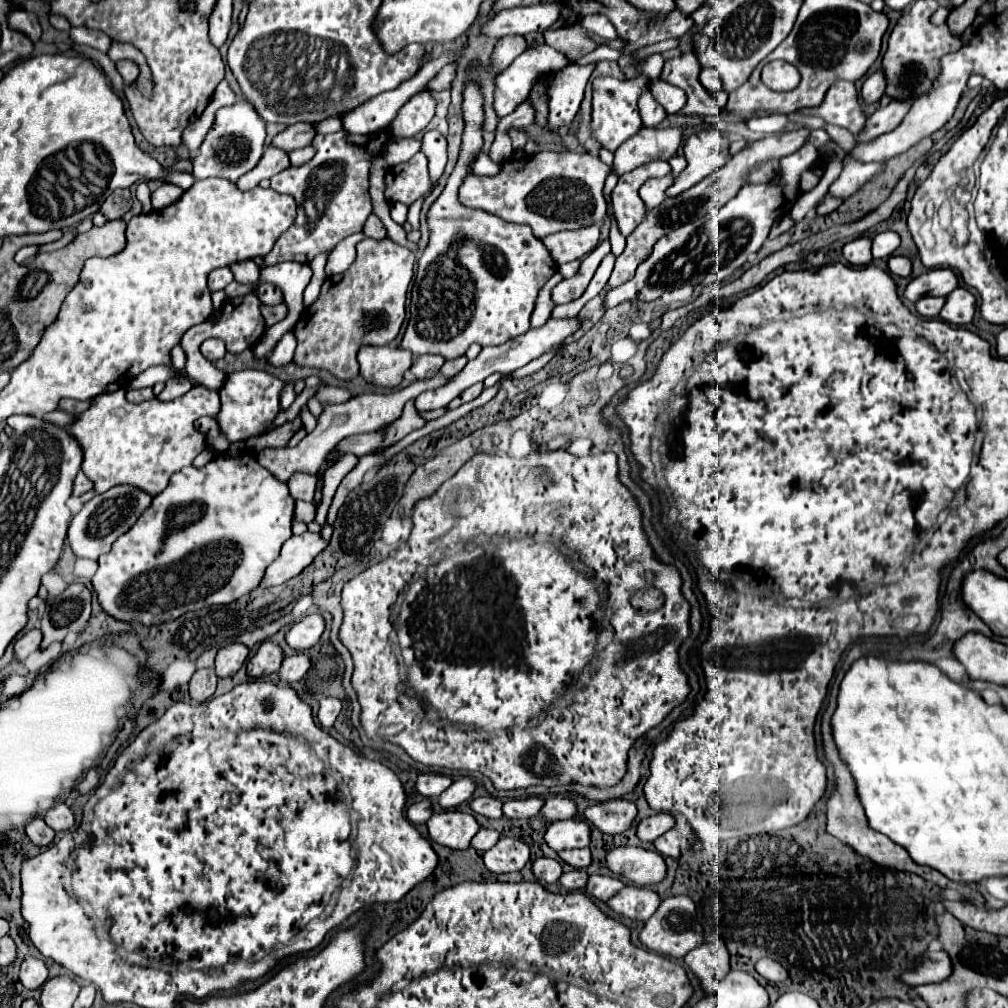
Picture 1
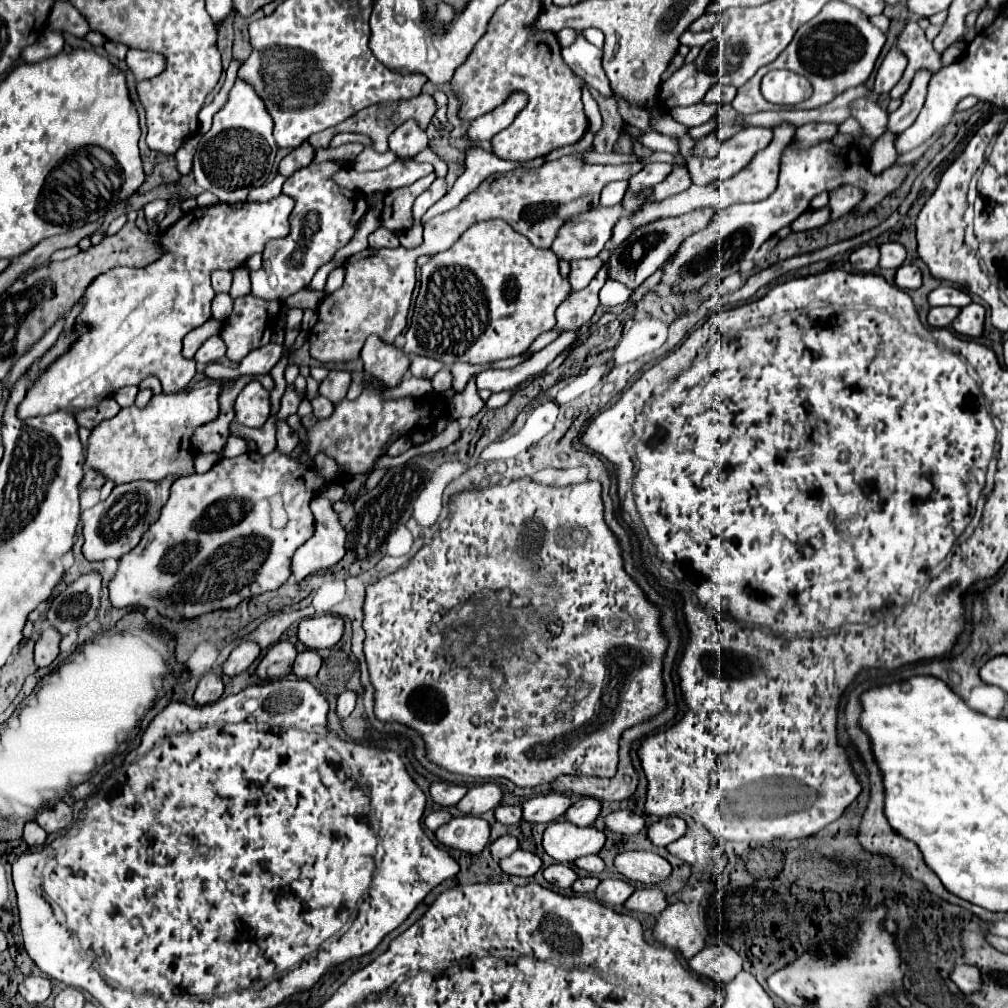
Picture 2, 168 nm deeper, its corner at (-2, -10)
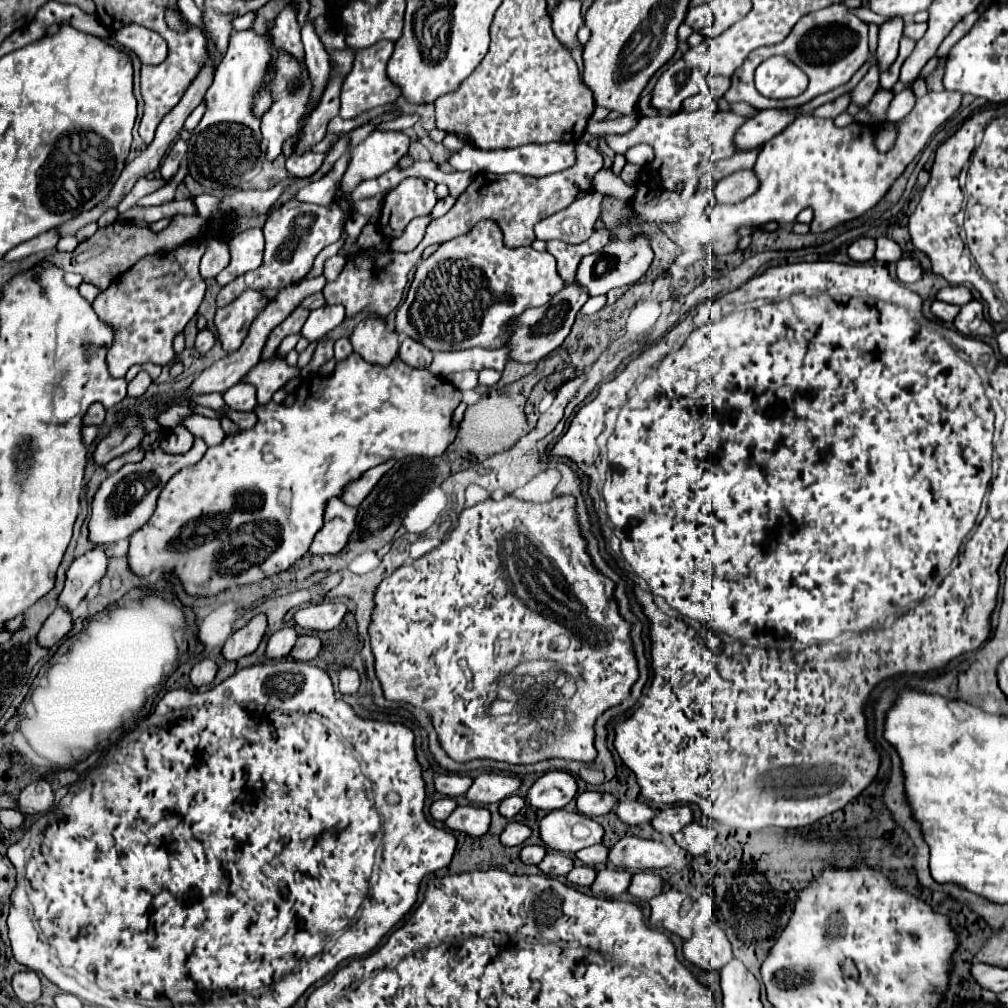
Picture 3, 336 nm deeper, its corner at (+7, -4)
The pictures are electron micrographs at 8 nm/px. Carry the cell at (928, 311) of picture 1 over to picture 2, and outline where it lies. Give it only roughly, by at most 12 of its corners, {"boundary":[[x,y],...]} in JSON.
{"boundary":[[933,307],[927,313],[931,327],[949,327],[959,307]]}

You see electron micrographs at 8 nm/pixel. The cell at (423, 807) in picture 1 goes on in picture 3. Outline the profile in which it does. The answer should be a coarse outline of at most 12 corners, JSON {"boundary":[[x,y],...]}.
{"boundary":[[450,797],[430,807],[434,819],[444,821],[456,805]]}

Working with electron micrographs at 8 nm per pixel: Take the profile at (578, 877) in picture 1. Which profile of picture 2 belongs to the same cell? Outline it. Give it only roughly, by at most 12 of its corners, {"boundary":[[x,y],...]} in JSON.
{"boundary":[[581,877],[571,889],[579,895],[593,893],[599,885],[597,877]]}

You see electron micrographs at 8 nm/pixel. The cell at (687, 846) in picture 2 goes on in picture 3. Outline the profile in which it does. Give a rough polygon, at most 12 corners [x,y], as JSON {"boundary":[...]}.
{"boundary":[[690,823],[674,835],[690,855],[710,847],[712,829]]}

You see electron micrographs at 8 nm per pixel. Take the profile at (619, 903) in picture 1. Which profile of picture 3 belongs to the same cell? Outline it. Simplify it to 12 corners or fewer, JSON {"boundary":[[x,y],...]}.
{"boundary":[[638,871],[628,893],[650,901],[662,893],[660,875]]}

